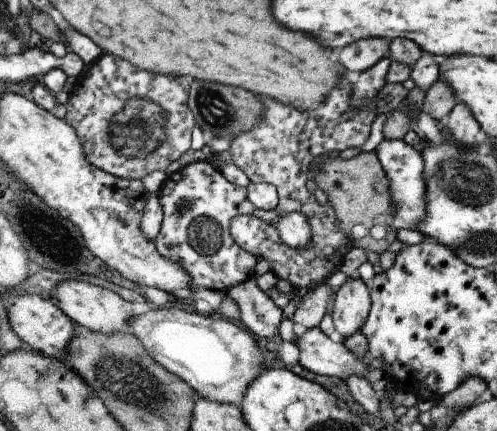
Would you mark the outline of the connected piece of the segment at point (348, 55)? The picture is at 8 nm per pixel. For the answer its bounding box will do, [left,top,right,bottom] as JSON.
[340,38,389,72]

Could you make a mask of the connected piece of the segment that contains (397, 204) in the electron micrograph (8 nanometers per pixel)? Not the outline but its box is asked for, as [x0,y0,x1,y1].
[374,139,426,230]

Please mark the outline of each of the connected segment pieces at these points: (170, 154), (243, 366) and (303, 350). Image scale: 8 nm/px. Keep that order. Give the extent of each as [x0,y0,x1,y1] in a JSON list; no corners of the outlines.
[[64,54,196,180],[126,306,269,407],[295,326,370,381]]

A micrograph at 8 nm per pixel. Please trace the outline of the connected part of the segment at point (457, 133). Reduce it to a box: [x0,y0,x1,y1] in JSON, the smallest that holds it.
[448,101,481,147]

